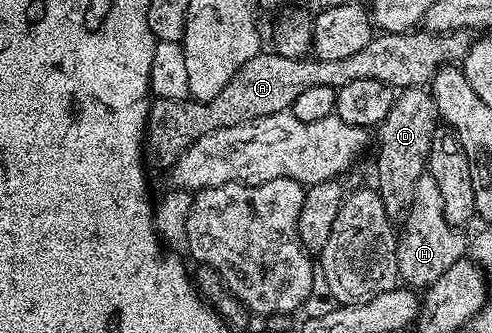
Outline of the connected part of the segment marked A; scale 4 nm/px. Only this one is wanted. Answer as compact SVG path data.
M421 29L407 32L380 32L360 51L342 59L319 60L314 57L284 57L276 51L262 51L252 57L233 76L231 83L210 101L180 101L179 99L153 99L149 103L149 119L145 123L144 152L165 171L183 155L191 143L219 131L223 127L242 125L267 115L292 110L295 98L307 87L332 85L341 88L356 79L378 79L394 89L420 85L428 86L433 76L450 63L460 62L469 53L471 37L468 32L440 35Z

